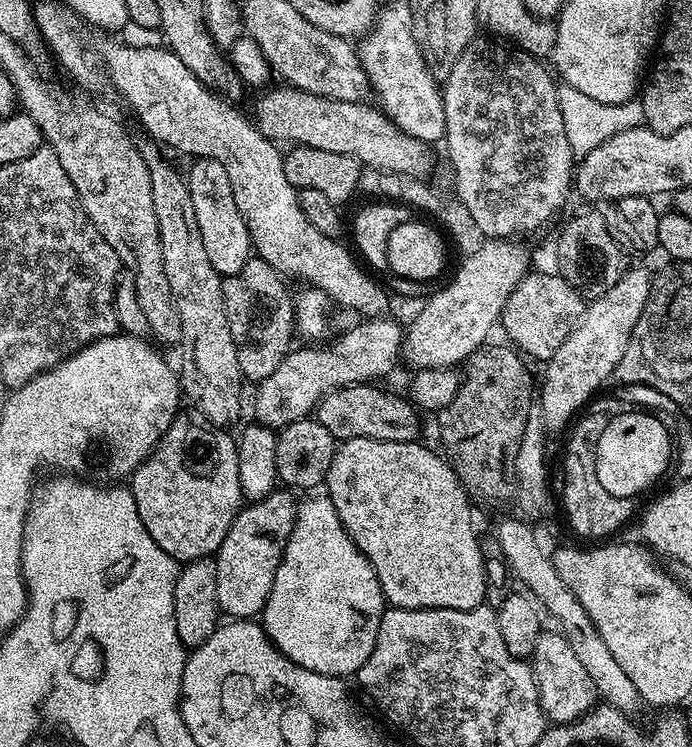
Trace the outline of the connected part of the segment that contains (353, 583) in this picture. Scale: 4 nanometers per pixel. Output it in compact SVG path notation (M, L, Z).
M324 494L309 496L312 496L309 500L299 501L292 533L284 547L282 562L274 574L274 586L266 598L262 623L265 634L272 639L272 645L283 656L290 658L290 662L318 674L348 678L360 669L366 658L370 658L370 650L374 650L380 616L384 613L386 601L378 582L378 574L374 574L362 550L358 550L342 526L332 501Z

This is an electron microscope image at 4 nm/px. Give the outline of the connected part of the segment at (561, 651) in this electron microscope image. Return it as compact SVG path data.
M541 631L538 642L534 642L530 663L538 686L540 705L545 717L553 725L568 724L592 711L598 700L596 687L594 682L590 682L590 674L586 674L582 661L574 655L574 650L563 632Z

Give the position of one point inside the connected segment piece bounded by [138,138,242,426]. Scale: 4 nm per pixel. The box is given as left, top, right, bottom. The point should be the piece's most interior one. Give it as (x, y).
(213, 380)

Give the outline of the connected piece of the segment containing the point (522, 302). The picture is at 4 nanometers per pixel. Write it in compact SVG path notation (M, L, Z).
M531 271L517 284L501 312L500 326L519 351L546 362L566 340L586 307L584 298L559 273Z

